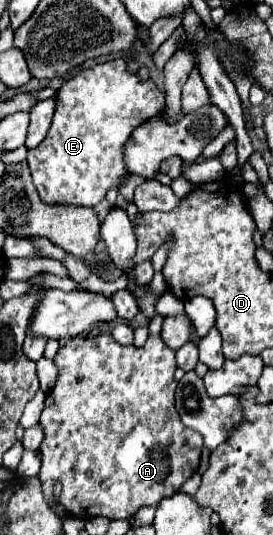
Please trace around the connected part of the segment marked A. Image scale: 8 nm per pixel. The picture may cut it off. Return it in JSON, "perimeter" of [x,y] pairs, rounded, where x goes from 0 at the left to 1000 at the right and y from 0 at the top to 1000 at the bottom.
{"perimeter":[[[597,591],[546,598],[546,632],[516,650],[443,647],[414,628],[377,624],[275,628],[253,632],[201,665],[216,699],[201,721],[172,733],[143,785],[165,807],[143,837],[158,852],[143,897],[179,942],[194,935],[194,901],[223,901],[231,916],[216,923],[216,938],[267,968],[480,968],[516,946],[575,946],[590,931],[656,920],[670,901],[729,871],[744,815],[685,800],[641,766],[641,654],[597,643],[582,628],[590,606]]]}

